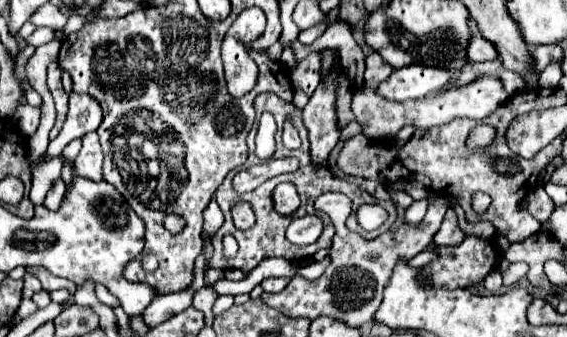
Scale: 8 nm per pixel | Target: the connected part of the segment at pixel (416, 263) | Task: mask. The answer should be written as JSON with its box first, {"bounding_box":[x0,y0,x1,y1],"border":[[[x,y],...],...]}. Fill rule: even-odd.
{"bounding_box":[408,250,436,267],"border":[[[427,250],[408,260],[408,263],[411,265],[411,267],[422,267],[435,260],[436,258],[436,252]]]}

